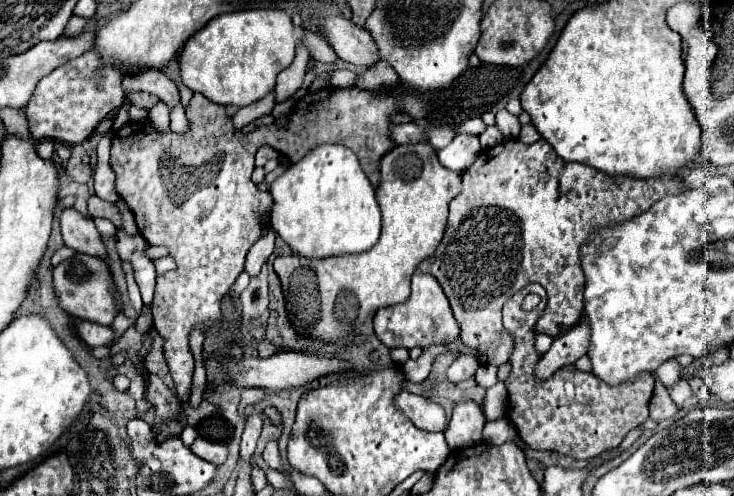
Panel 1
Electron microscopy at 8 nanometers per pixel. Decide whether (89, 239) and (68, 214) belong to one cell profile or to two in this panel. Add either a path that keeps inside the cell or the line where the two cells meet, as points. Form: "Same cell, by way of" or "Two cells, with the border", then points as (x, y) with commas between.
Same cell, by way of (80, 225)

